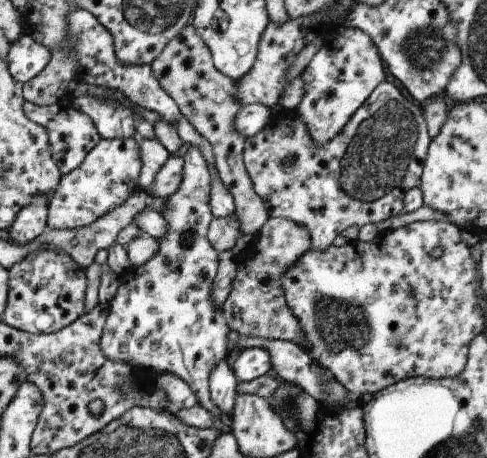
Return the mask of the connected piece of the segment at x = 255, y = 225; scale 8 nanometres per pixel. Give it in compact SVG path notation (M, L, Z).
M186 25L168 44L161 50L161 53L148 65L151 73L159 87L177 104L181 116L183 116L189 125L204 139L209 142L214 157L214 168L218 174L220 182L232 197L234 205L234 216L239 222L240 235L254 235L267 220L264 205L255 195L251 182L246 174L244 163L242 162L242 149L244 148L244 137L236 134L231 129L231 124L235 114L240 110L241 106L236 102L234 93L236 90L236 82L231 81L228 77L220 74L211 61L211 56L207 46L201 41L192 26Z

